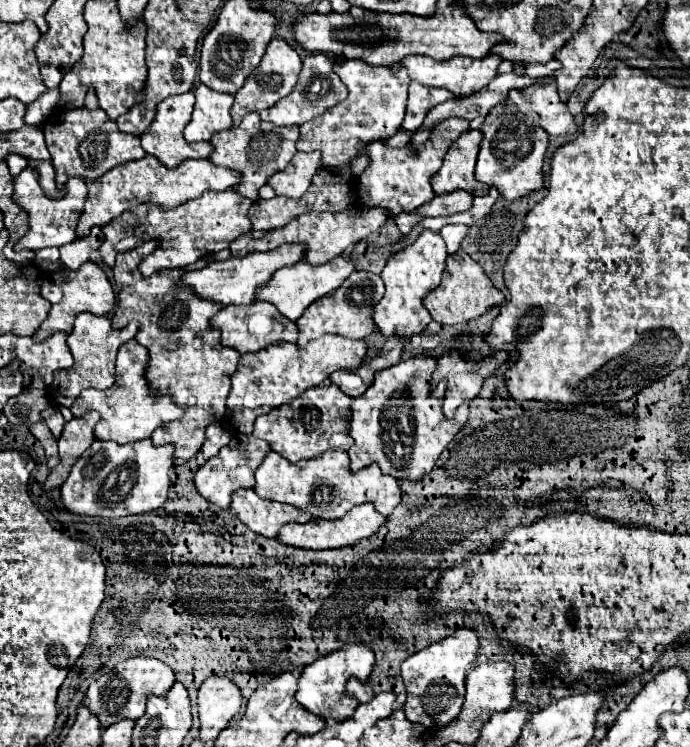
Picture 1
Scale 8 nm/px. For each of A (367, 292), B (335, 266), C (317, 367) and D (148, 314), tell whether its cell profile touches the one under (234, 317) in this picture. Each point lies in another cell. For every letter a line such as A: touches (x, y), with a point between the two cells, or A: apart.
A: touches (298, 331)
B: touches (277, 308)
C: touches (267, 346)
D: touches (220, 333)

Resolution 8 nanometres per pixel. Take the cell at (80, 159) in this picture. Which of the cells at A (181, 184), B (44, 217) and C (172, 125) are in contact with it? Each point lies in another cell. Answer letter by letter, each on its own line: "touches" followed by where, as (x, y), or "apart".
A: touches (115, 167)
B: touches (75, 176)
C: touches (141, 145)

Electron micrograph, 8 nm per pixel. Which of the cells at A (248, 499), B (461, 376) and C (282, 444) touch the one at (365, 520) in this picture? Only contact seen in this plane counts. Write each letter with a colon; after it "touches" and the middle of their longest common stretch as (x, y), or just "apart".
A: touches (291, 522)
B: apart
C: apart

